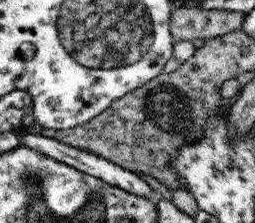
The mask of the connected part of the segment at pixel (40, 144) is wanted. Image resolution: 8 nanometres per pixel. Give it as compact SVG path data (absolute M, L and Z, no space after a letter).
M31 132L22 134L21 141L24 147L28 149L37 151L38 153L43 153L44 155L55 159L56 161L61 161L78 171L82 171L88 175L100 178L104 183L112 184L113 186L119 187L128 193L133 193L134 195L144 196L145 198L158 199L159 197L154 193L148 184L141 180L136 173L132 173L130 170L122 169L119 165L104 159L103 157L98 157L93 153L88 153L87 151L82 151L81 149L76 149L75 147L69 146L68 144L59 142L53 138L42 136L38 132Z

